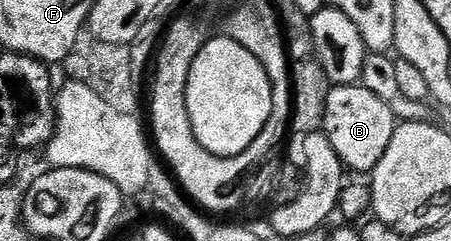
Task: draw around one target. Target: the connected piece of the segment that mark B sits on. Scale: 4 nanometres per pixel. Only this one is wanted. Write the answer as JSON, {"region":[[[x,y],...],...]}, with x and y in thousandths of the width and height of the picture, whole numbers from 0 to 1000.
{"region":[[[783,353],[778,361],[738,357],[723,402],[723,485],[714,531],[718,564],[741,602],[741,635],[761,668],[774,714],[820,718],[847,668],[865,568],[874,568],[882,498],[878,473],[820,369]]]}

